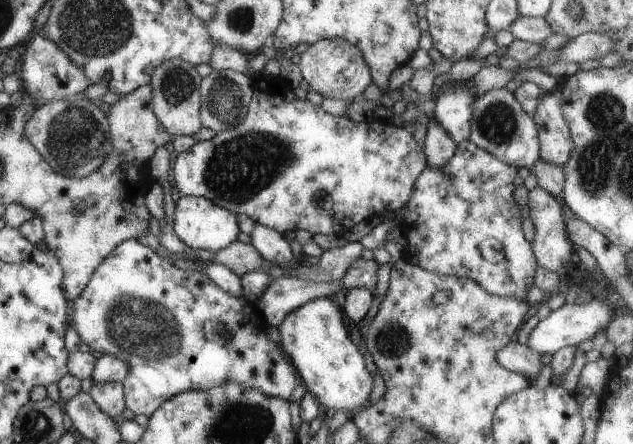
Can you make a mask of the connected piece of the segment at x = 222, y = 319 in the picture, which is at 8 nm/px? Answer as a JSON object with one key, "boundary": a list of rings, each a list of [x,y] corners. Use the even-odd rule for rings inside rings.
{"boundary":[[[135,239],[124,240],[110,251],[110,255],[106,255],[106,259],[103,259],[102,263],[94,270],[86,289],[70,304],[69,312],[69,324],[78,333],[82,343],[86,343],[92,351],[100,352],[103,355],[115,355],[128,365],[128,373],[123,381],[126,408],[130,409],[132,413],[142,415],[145,418],[149,418],[158,407],[162,406],[172,396],[188,390],[212,389],[231,379],[237,381],[238,385],[242,385],[242,387],[250,387],[250,389],[261,391],[264,395],[285,400],[290,399],[294,387],[300,384],[297,371],[291,359],[287,357],[287,353],[279,346],[279,343],[274,343],[268,337],[268,328],[270,325],[265,322],[259,306],[248,299],[244,301],[242,297],[234,297],[232,293],[228,293],[228,291],[224,291],[224,289],[218,287],[216,283],[212,283],[212,279],[200,271],[177,269],[172,265],[171,260],[160,257],[150,247],[143,245]],[[222,325],[230,331],[235,331],[235,335],[227,336],[226,338],[221,337],[217,329],[218,327],[222,327]]]}

